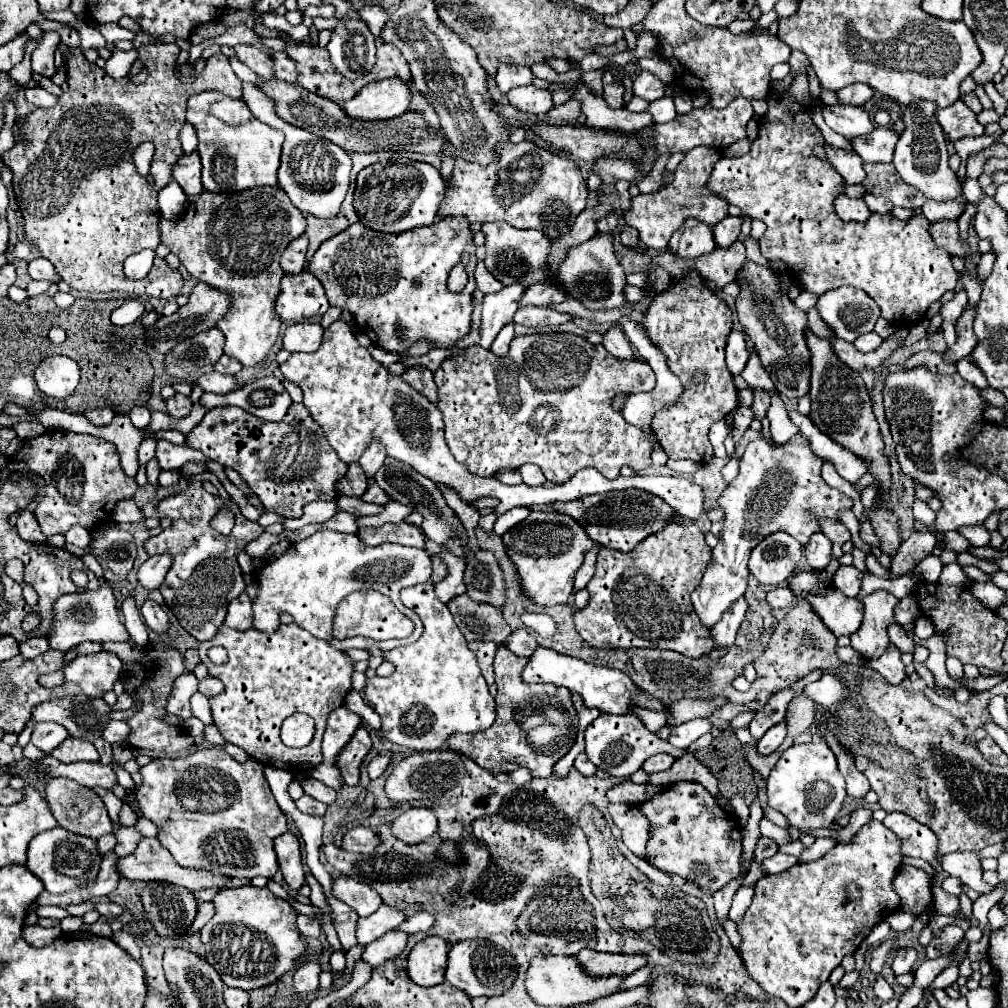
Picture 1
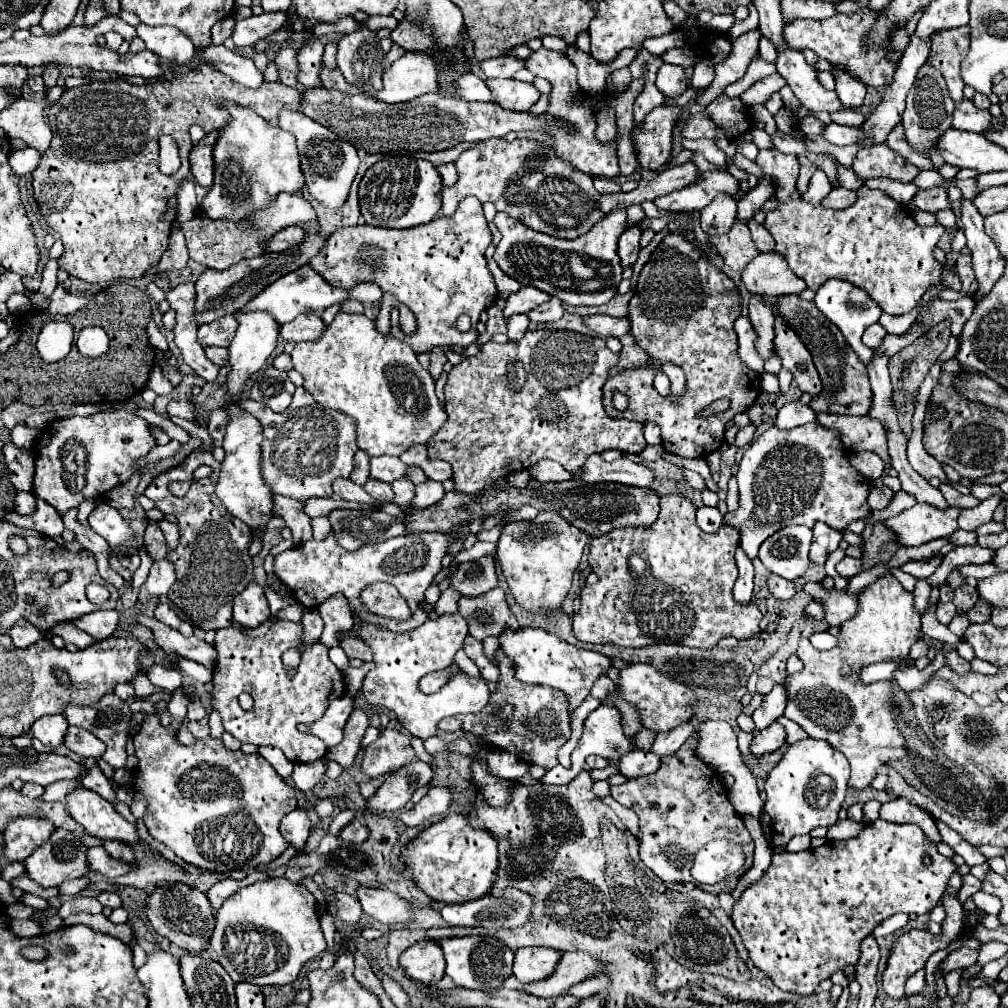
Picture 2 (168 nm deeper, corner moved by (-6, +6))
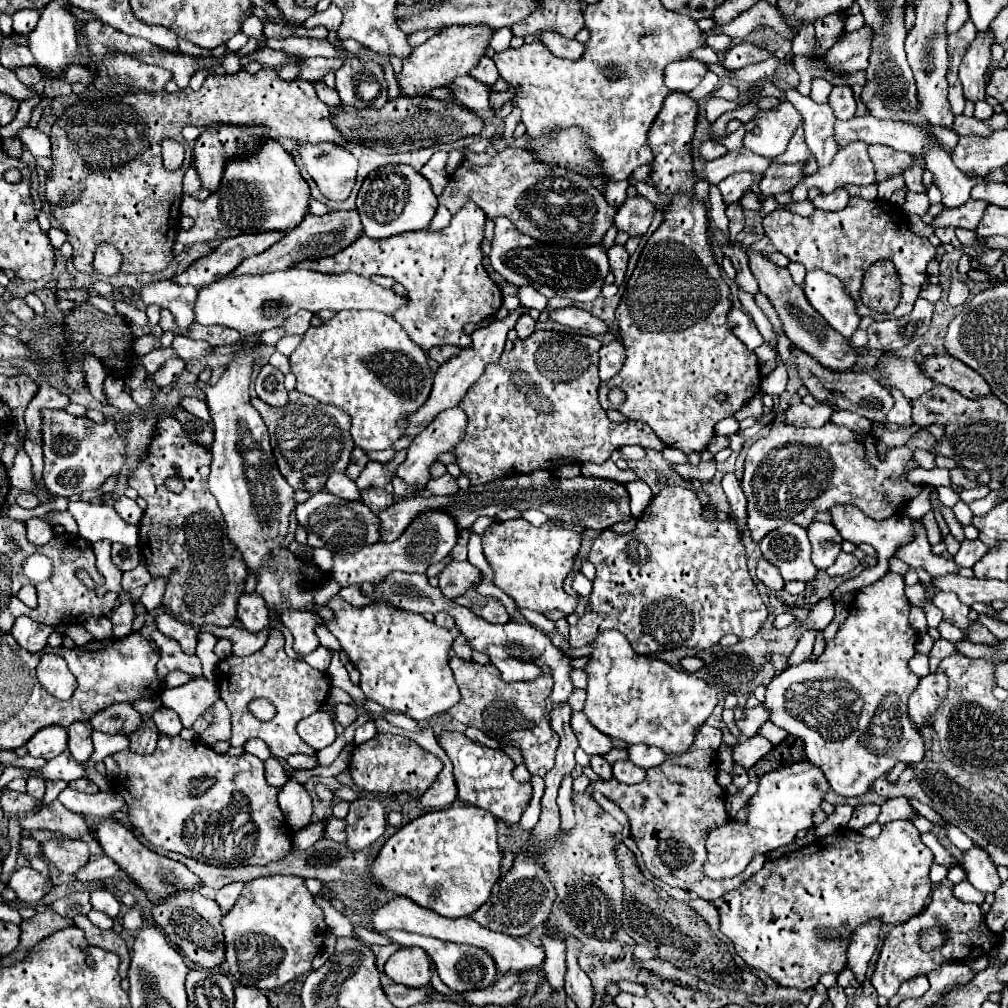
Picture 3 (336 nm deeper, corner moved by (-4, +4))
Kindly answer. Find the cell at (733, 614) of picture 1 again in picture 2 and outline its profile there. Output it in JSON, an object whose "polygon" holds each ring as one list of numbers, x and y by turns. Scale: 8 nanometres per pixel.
{"polygon":[[742,548,736,550,736,564,738,564,740,576,738,576,738,580,736,580,734,588,732,588,732,596,740,604,750,604,750,600,752,600,752,588,754,588,754,566,746,558,746,554,744,554]]}

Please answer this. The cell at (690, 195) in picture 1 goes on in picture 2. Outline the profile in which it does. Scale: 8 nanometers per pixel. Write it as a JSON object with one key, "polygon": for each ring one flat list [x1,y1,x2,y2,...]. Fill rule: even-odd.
{"polygon":[[626,209,613,210,596,222,586,234,574,240,534,232,522,222,510,218,506,212,498,212,494,224,502,234,502,240,494,252,494,260,520,284,528,284,550,296,558,296,570,306,600,306,616,296,618,284,622,280,622,264,617,254,618,239,628,228],[578,282,588,286,578,286]]}

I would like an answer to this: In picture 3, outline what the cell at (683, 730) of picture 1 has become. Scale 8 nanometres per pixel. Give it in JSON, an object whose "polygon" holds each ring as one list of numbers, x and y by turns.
{"polygon":[[636,744,636,746,628,746,628,760,644,770,654,768,658,764,662,764,666,758,666,754,656,748,656,746,646,746,646,744]]}

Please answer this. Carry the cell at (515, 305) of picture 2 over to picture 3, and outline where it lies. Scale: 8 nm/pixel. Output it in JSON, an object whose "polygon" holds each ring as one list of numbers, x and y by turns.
{"polygon":[[514,310,510,312,510,316,506,320,492,320,488,322,488,326,484,328,478,328,472,332,472,342,474,346,470,350,460,350,452,360,448,360,446,364,442,364,434,376,434,388,432,388,432,394,430,398,424,402,424,406,420,406,412,416,406,416,406,430,404,434,400,436,400,440,396,440,396,444,392,446,394,450,404,450,406,446,410,446,410,442,414,440,414,436,424,430,442,410,446,408,452,408,452,406,458,406,460,400,464,398,464,394,468,392,468,388,478,380,478,376,484,372,486,364,490,362,496,362,500,358,500,354,504,352,504,342,506,342,506,334,514,328,516,320,522,316,522,310]]}

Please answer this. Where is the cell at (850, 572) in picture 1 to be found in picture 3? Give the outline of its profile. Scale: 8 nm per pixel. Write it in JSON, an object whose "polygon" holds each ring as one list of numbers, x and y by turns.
{"polygon":[[840,552,836,562,826,570,830,576,844,576,848,572,852,572,856,566,860,564,860,560,854,556,854,554,846,554,846,552]]}

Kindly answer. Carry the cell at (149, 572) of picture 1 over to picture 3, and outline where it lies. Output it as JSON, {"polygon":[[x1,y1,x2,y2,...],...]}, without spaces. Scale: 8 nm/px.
{"polygon":[[156,578,144,588,140,602,146,606,146,610,154,610,154,608,158,608,162,604,164,586,166,586,166,580,164,578]]}

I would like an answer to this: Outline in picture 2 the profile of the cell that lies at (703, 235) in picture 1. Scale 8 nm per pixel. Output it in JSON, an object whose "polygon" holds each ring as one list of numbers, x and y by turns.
{"polygon":[[718,194,700,214,702,214,702,230,708,236,726,234,736,220,736,200,726,194]]}

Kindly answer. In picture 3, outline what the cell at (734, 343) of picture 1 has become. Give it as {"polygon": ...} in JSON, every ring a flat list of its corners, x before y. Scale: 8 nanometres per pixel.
{"polygon":[[730,308,728,324,730,324,732,334,736,334,750,350,758,348,764,342,764,338,760,336,756,324,752,322,752,318,746,312,742,312,740,308]]}

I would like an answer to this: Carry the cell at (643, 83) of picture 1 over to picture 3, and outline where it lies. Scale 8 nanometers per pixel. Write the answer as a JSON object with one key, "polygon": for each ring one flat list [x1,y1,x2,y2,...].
{"polygon":[[694,58,676,60,666,66,664,82,670,90,680,90,688,94,692,88,696,88,702,82,706,72,708,72,708,66,700,60,694,60]]}

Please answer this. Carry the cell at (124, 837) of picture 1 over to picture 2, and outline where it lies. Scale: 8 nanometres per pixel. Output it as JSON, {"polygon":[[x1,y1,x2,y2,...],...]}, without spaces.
{"polygon":[[106,840,104,842,104,848,106,852,112,856,112,858,120,858,120,860,126,860,126,862,134,862,134,846,126,844,126,842,118,842,118,840]]}

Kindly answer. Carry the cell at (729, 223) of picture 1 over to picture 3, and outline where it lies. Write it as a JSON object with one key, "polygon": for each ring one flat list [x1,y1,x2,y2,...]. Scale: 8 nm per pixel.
{"polygon":[[796,162,796,164,772,164,764,172,764,180,760,182,760,192,764,198,770,198,778,192,788,192,792,186,796,186,802,176,804,176,804,164,806,162]]}

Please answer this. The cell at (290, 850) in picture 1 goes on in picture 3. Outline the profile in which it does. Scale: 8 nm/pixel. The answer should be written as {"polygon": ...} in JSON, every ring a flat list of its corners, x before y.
{"polygon":[[288,780,278,790,278,804,286,816,286,824,292,830,300,830,310,822,312,816,312,798,306,788,294,780]]}

